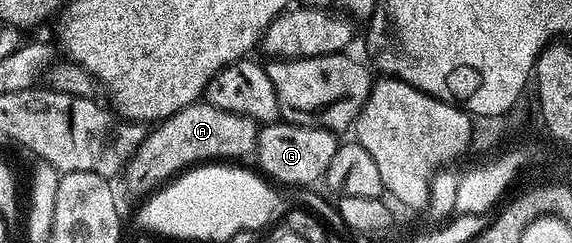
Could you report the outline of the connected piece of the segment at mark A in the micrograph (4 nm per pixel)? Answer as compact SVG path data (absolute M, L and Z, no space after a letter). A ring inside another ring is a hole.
M196 102L174 112L167 120L158 121L146 133L139 149L125 169L127 184L135 192L151 194L172 178L204 162L239 162L242 156L250 157L255 150L260 125L248 116L217 110L217 106Z

